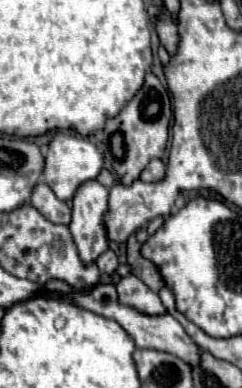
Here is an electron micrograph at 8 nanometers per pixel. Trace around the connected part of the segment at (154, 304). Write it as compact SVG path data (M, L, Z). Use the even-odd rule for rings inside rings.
M129 275L129 277L123 277L119 283L117 283L117 293L119 293L119 301L123 305L129 305L129 307L135 307L147 315L163 315L165 313L165 307L159 299L157 293L153 293L139 277L135 275Z

